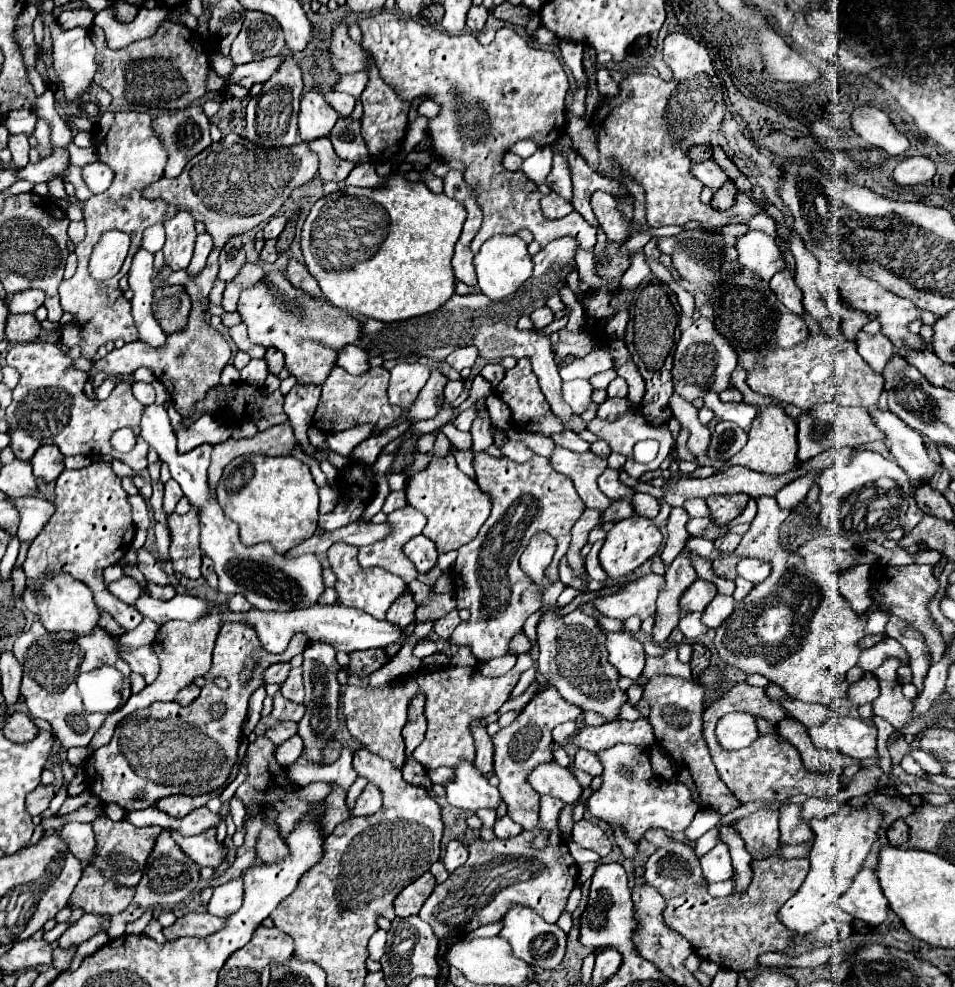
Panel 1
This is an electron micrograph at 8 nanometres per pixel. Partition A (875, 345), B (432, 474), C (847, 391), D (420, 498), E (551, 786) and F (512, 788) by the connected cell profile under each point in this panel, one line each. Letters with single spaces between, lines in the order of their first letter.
A
B D
C
E
F

